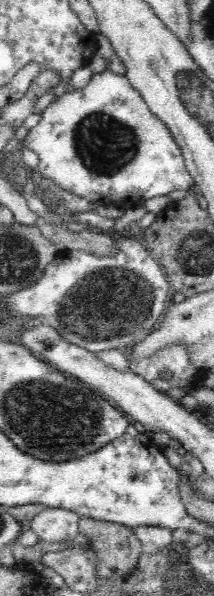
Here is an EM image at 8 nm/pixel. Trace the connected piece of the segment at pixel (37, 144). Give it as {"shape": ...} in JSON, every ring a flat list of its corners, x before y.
{"shape":[[107,68,100,73,95,73,89,84,85,85,85,88,65,93,57,102,52,102,42,112,42,118,38,125,28,130,23,141,21,141,21,145,39,155,40,163,38,168,43,177,53,180,60,188,73,193,73,195,85,197,85,199,93,202,101,201,102,205,105,206,116,204,126,210,131,206,142,205,145,201,155,196,166,196,176,190,189,190,194,185,193,177,189,175,189,171,185,167,181,149,179,149,177,141,173,139,173,135,171,135,171,131,169,131,167,125,151,112,141,93,137,92,137,89,129,82,126,75,117,75]]}

